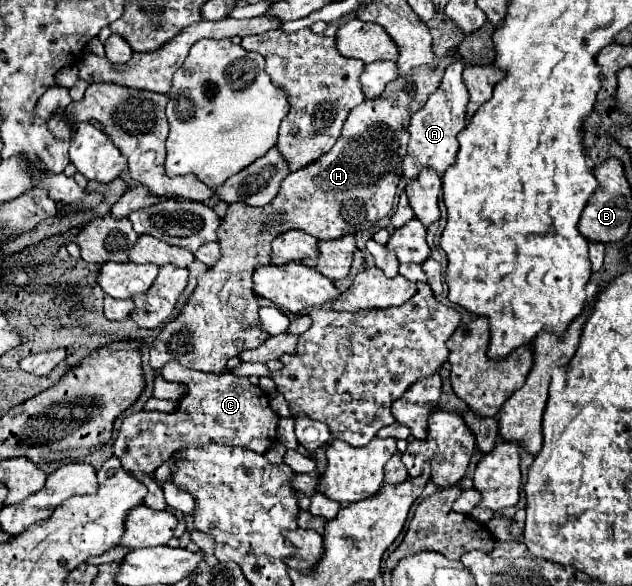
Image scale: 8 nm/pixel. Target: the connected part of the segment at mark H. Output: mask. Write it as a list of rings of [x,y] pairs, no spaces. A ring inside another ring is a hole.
[[[448,52],[444,64],[436,68],[416,68],[412,76],[398,76],[374,100],[356,106],[330,152],[316,162],[284,178],[280,194],[268,206],[246,206],[234,202],[218,228],[222,256],[206,274],[198,276],[198,286],[176,320],[168,322],[150,346],[150,366],[162,370],[168,362],[178,362],[190,370],[222,374],[232,356],[260,346],[268,334],[258,322],[258,302],[252,290],[256,266],[271,264],[271,244],[278,234],[302,230],[316,240],[336,240],[344,234],[370,230],[386,218],[394,204],[394,194],[402,178],[402,162],[408,148],[408,122],[428,96],[440,86],[444,68],[458,58]]]

